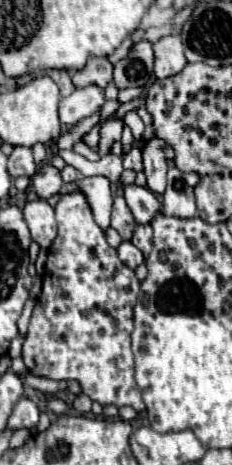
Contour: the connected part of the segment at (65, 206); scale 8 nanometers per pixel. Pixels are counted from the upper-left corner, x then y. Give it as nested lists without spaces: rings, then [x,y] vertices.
[[[82,193],[62,195],[54,211],[58,237],[48,249],[42,291],[24,339],[22,359],[34,377],[78,381],[82,393],[100,405],[130,405],[144,411],[146,405],[134,381],[130,349],[132,307],[136,305],[140,281],[118,259],[116,249],[108,245]]]

